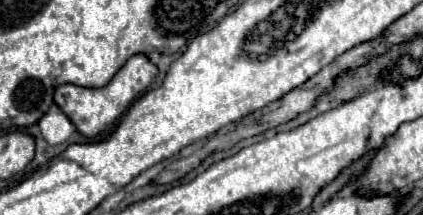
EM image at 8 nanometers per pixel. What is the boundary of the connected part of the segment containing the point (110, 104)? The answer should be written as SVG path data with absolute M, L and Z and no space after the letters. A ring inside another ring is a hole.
M137 54L125 62L125 66L113 76L113 80L105 88L79 88L73 84L59 86L55 90L55 104L67 114L67 118L75 124L81 136L95 138L107 128L111 128L123 116L123 112L131 106L131 102L151 86L155 76L157 76L157 66L151 64L147 56Z

